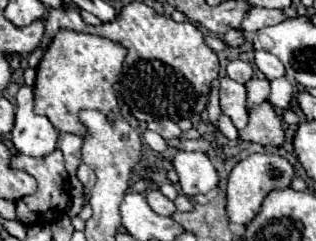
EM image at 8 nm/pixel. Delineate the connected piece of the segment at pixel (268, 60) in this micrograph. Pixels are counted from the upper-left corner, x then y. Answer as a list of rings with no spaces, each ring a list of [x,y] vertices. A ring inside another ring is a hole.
[[[255,50],[255,64],[265,74],[267,80],[275,80],[279,76],[285,76],[285,68],[279,58],[265,52],[265,50]]]

